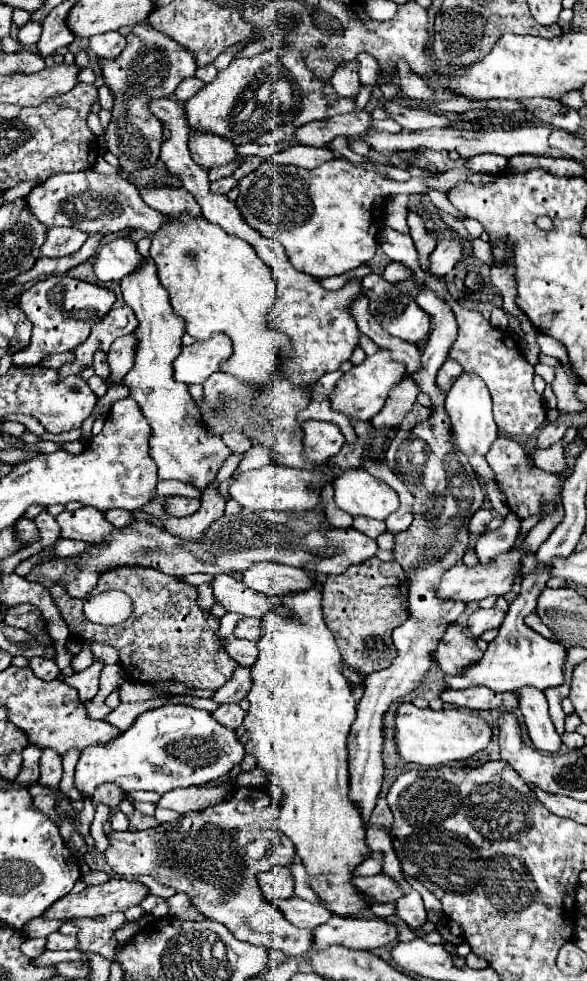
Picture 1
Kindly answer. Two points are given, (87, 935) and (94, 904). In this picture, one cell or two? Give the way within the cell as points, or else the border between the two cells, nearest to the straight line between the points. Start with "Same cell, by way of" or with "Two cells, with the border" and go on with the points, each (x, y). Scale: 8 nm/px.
Two cells, with the border (70, 921), (73, 918), (94, 918), (99, 916), (112, 915), (112, 913), (124, 912)

